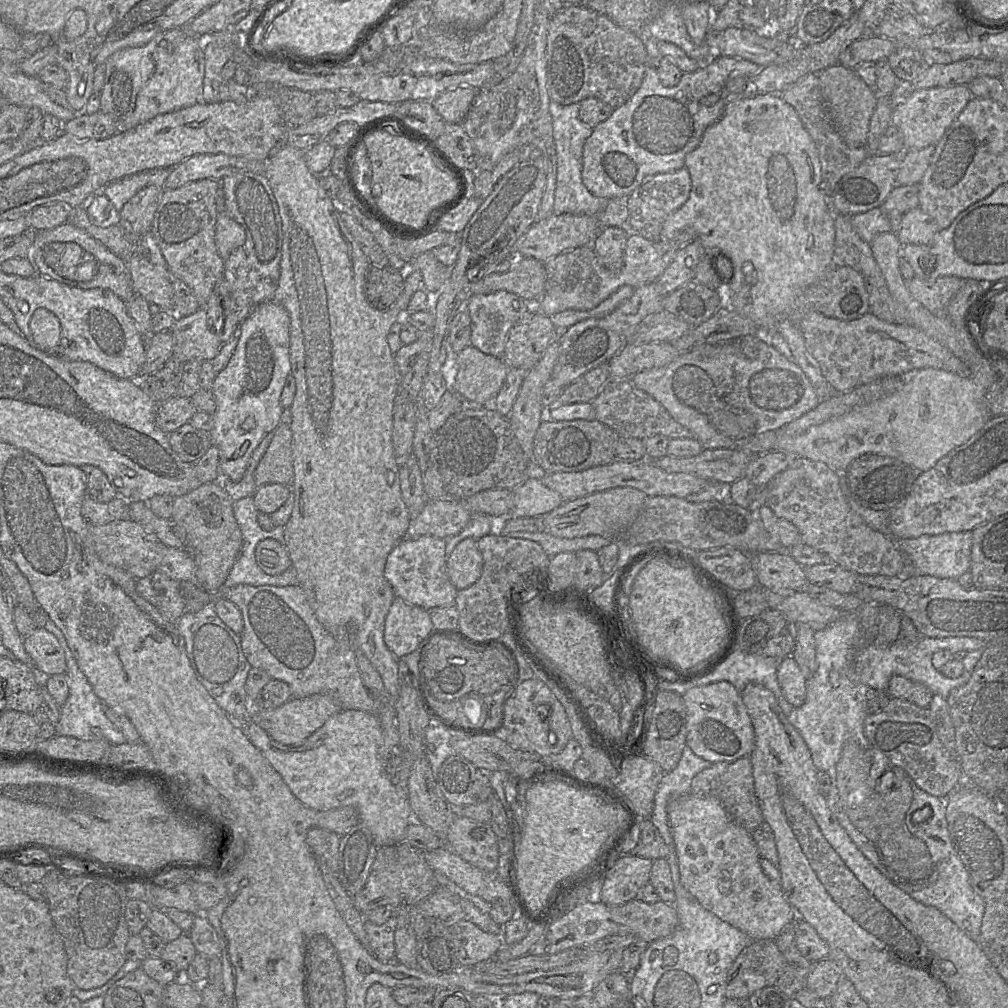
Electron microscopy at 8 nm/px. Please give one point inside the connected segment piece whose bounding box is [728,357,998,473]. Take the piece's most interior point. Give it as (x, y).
(935, 411)

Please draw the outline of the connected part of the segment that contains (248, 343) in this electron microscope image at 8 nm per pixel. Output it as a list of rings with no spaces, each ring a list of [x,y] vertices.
[[[273,301],[260,304],[239,326],[238,343],[227,364],[213,382],[212,392],[216,399],[216,411],[213,414],[214,427],[210,432],[212,446],[219,450],[220,477],[239,482],[247,467],[253,451],[262,439],[281,424],[283,407],[280,396],[288,375],[291,373],[289,354],[290,319],[284,307]]]

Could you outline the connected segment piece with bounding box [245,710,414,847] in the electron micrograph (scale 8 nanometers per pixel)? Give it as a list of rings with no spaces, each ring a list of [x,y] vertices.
[[[339,711],[297,747],[277,742],[254,723],[248,723],[245,731],[303,805],[317,811],[352,806],[358,811],[359,823],[370,830],[377,847],[405,842],[406,828],[414,820],[409,791],[397,790],[390,780],[387,763],[380,757],[383,737],[375,714]]]

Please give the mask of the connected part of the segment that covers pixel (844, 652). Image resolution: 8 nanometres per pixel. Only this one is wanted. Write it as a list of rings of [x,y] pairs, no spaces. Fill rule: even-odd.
[[[857,612],[845,613],[835,622],[829,624],[822,630],[814,631],[816,646],[816,670],[810,678],[807,679],[806,698],[804,703],[794,708],[787,715],[788,721],[800,733],[802,737],[811,737],[815,746],[817,746],[820,760],[823,764],[829,764],[829,761],[838,763],[844,744],[849,740],[854,740],[863,749],[872,750],[864,732],[864,721],[868,715],[868,700],[879,691],[886,691],[889,681],[893,676],[902,676],[913,682],[925,685],[933,694],[939,694],[944,698],[949,693],[962,685],[965,685],[971,673],[964,671],[958,678],[948,678],[941,674],[932,664],[932,656],[938,651],[949,650],[955,652],[970,652],[984,650],[987,642],[973,637],[947,637],[947,638],[929,638],[921,637],[912,643],[892,643],[889,645],[878,642],[864,642],[864,633],[861,629],[861,623],[857,618]]]

